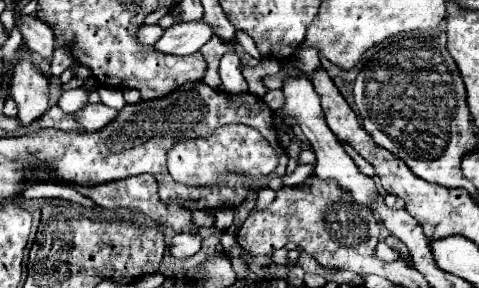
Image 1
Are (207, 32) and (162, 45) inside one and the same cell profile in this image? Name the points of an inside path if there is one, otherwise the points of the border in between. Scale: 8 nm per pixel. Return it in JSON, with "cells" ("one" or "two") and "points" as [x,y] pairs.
{"cells":"one","points":[[184,39]]}

